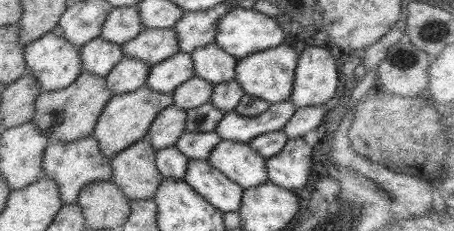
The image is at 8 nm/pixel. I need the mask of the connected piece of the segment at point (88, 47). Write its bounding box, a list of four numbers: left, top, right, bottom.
[80,37,124,77]

